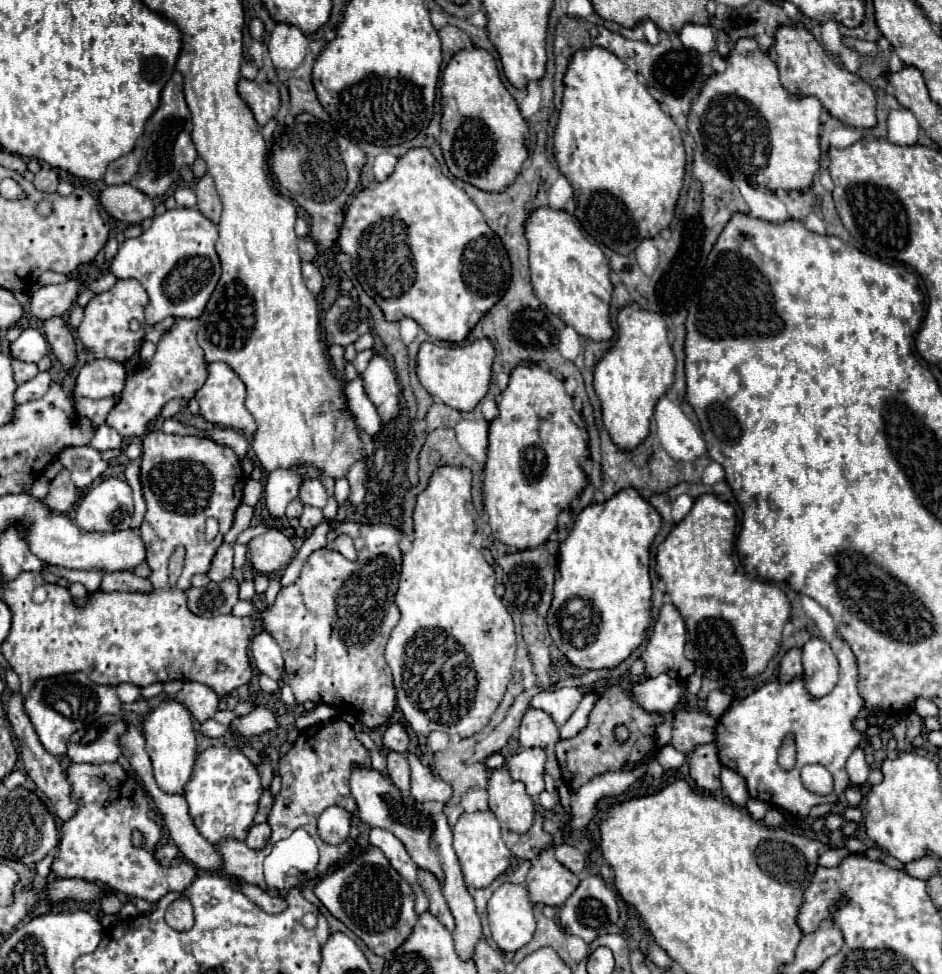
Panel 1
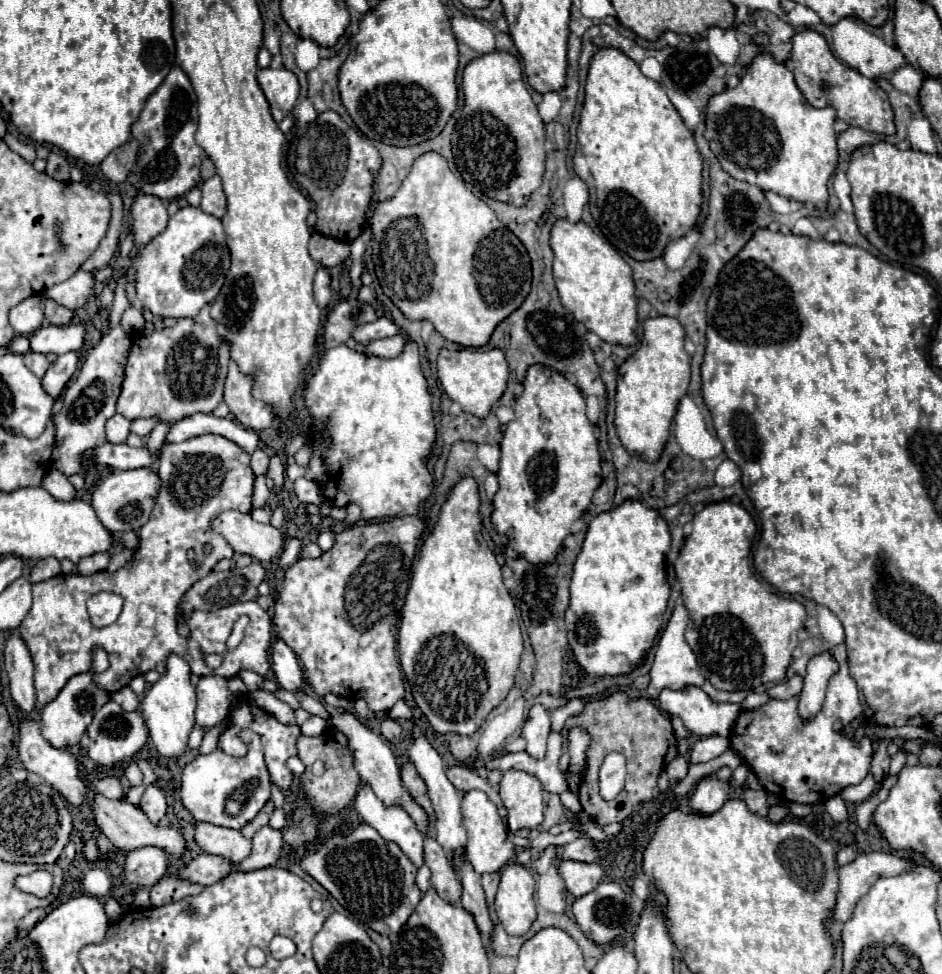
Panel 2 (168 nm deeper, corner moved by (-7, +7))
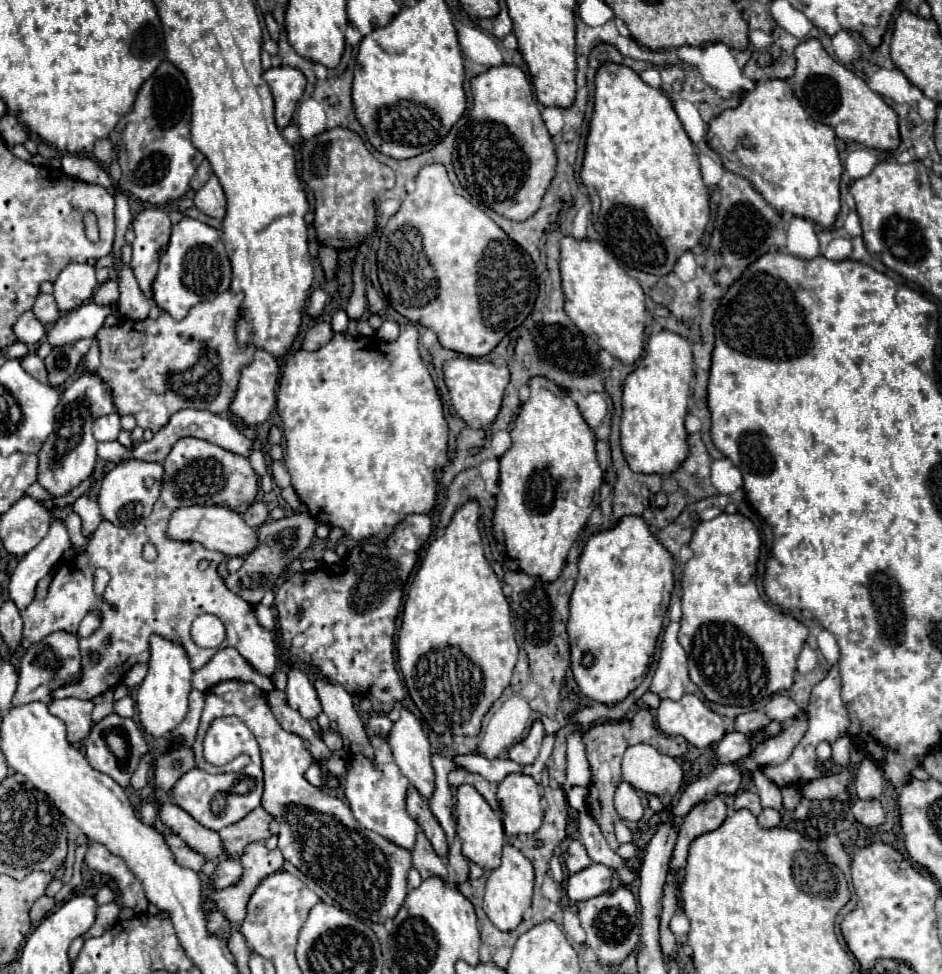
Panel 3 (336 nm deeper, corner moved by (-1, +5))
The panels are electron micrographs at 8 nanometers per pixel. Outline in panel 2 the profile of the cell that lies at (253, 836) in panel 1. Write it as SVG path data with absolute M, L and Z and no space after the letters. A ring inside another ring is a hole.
M264 826L252 838L252 852L236 866L236 870L250 872L250 870L276 866L280 858L282 858L282 832Z

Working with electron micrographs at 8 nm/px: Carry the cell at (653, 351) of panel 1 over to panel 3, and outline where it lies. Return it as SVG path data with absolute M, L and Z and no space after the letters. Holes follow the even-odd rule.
M662 330L648 338L646 354L636 370L628 374L622 388L620 444L632 470L644 474L668 474L680 466L682 458L686 458L684 418L688 412L692 376L692 348L686 338L670 330Z

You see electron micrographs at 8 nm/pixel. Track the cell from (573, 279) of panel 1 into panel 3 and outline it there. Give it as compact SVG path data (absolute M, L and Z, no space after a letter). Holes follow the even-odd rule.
M564 236L560 240L560 276L564 312L568 318L614 358L626 364L634 364L642 354L644 326L648 324L644 292L640 284L628 276L625 268L606 246L588 238L576 240L574 236Z

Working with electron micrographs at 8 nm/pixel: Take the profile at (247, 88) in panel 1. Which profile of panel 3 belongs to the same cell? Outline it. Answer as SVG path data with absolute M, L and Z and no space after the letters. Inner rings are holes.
M280 66L270 68L262 74L262 78L268 82L276 106L276 126L282 130L294 116L296 104L304 92L306 78L300 70Z

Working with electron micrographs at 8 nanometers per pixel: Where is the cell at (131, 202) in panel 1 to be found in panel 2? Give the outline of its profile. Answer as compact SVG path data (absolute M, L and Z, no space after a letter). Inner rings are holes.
M140 194L132 204L132 220L136 234L136 250L140 250L144 248L144 244L148 244L148 240L164 232L168 224L166 204L156 196Z

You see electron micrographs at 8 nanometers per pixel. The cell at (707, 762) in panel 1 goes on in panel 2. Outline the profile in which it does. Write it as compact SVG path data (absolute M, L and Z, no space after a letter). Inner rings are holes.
M712 778L700 780L696 792L690 798L690 812L700 812L704 816L718 812L730 798L730 784Z

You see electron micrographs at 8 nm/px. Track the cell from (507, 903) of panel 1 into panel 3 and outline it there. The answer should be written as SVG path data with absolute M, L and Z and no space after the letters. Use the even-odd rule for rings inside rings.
M506 844L502 852L502 864L496 870L492 870L486 880L484 912L490 918L490 922L502 932L516 930L524 918L524 912L530 908L532 888L534 888L534 868L530 860L520 850Z

